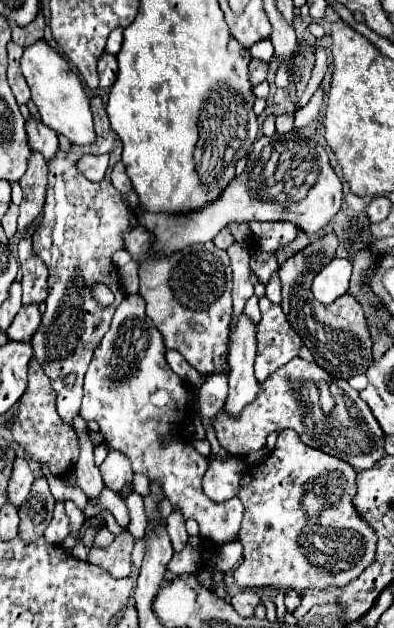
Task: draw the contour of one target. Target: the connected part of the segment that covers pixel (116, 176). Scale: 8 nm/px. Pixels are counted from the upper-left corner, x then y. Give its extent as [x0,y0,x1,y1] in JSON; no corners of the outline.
[112,162,132,194]

